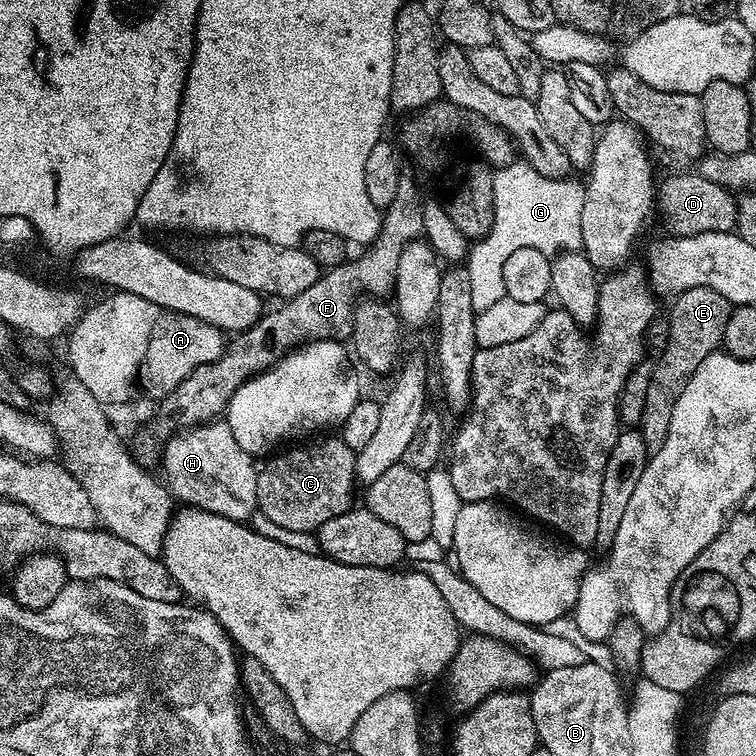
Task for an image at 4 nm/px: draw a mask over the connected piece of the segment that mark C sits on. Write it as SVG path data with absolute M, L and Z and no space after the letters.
M339 435L279 452L268 458L273 460L265 459L256 473L256 507L260 514L283 529L315 533L330 518L353 507L357 449L346 446Z

